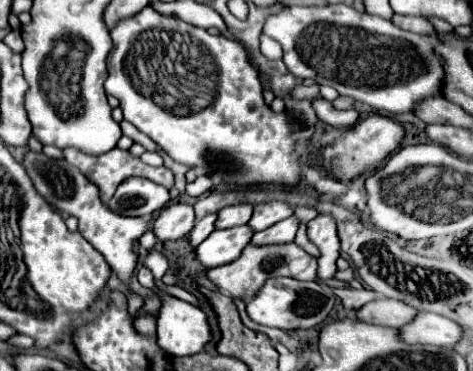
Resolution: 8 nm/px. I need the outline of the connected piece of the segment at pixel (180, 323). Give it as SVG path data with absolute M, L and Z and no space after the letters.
M155 291L163 299L157 319L157 343L171 355L195 355L213 339L207 315L177 297Z

